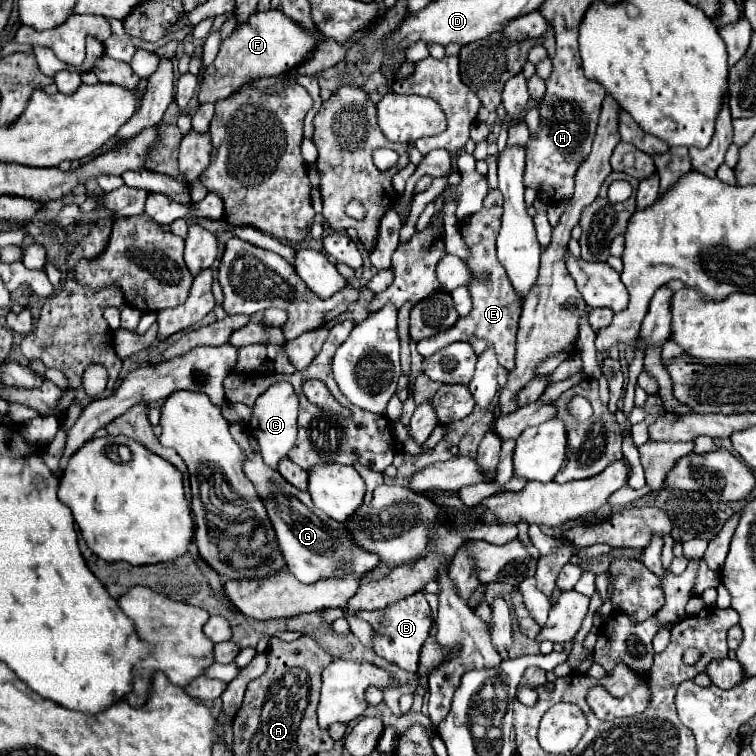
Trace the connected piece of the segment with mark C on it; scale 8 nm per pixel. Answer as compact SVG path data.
M277 382L277 384L269 386L257 398L257 402L253 406L253 418L251 418L249 432L253 434L253 438L257 438L265 464L273 466L273 470L277 470L277 464L281 462L281 458L285 458L287 452L295 444L297 410L299 410L299 400L297 400L297 394L295 394L295 390L293 390L293 386L289 382Z

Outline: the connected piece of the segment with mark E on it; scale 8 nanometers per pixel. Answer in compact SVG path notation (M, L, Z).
M493 206L489 210L483 208L481 212L469 218L467 226L461 228L461 234L471 250L467 266L473 272L473 280L469 282L473 310L469 312L469 316L459 318L449 330L443 330L433 338L425 338L417 342L417 352L421 356L431 356L437 350L449 346L451 342L461 340L461 342L469 342L477 356L481 356L487 348L493 348L497 354L497 362L501 366L505 366L507 370L515 368L515 336L517 336L517 320L521 314L521 302L505 274L505 268L499 264L495 254L495 238L497 238L497 230L501 228L501 214L503 214L501 206Z

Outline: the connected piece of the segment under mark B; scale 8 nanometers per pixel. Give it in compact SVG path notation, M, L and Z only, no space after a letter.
M417 592L409 598L403 598L401 602L393 602L391 610L385 608L385 610L375 610L375 612L357 612L357 616L363 618L365 622L369 622L371 628L375 630L375 634L378 634L378 643L373 645L378 656L407 672L417 672L419 650L421 650L421 644L427 640L431 624L433 624L429 604L421 592Z

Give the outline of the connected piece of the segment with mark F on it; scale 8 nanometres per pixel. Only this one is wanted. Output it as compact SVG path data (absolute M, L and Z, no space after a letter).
M267 10L257 12L249 18L249 22L237 26L233 34L221 44L221 50L215 62L203 70L201 86L199 86L199 102L215 102L219 98L227 98L235 90L239 90L245 82L259 80L263 76L279 76L283 72L293 70L299 62L307 60L321 36L315 32L303 30L299 24L289 20L281 10Z

